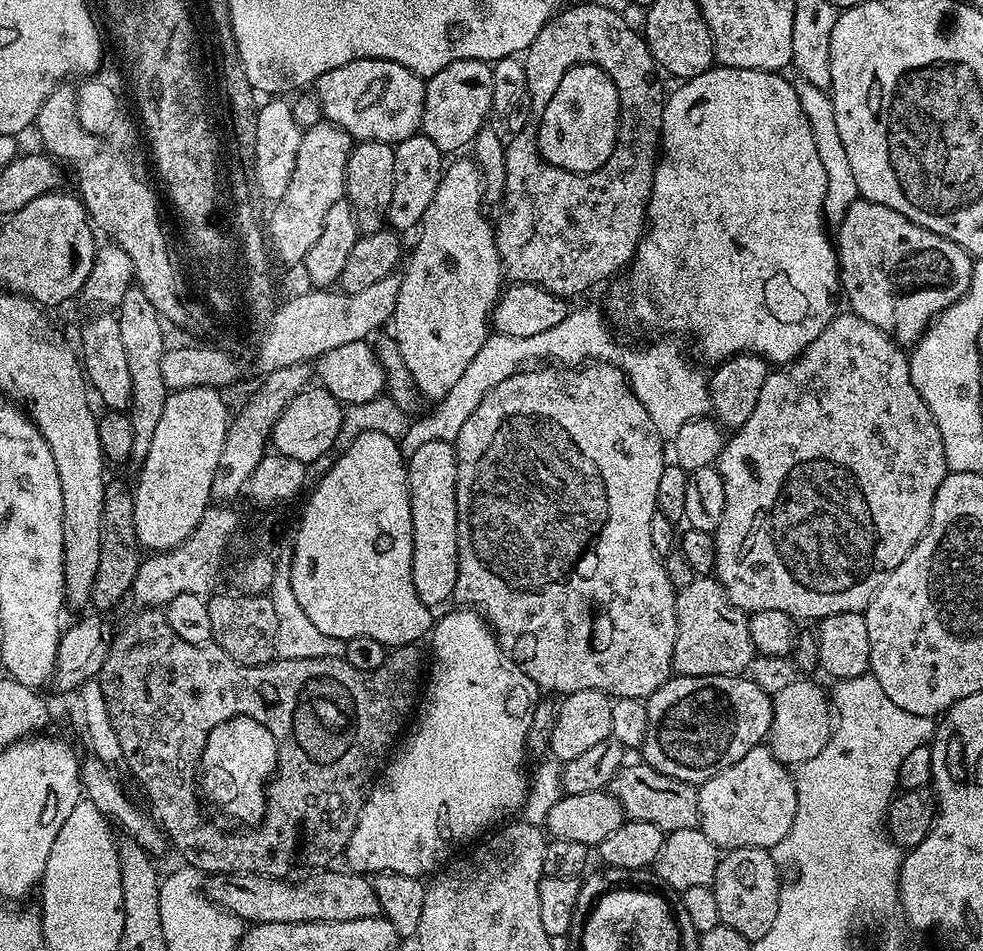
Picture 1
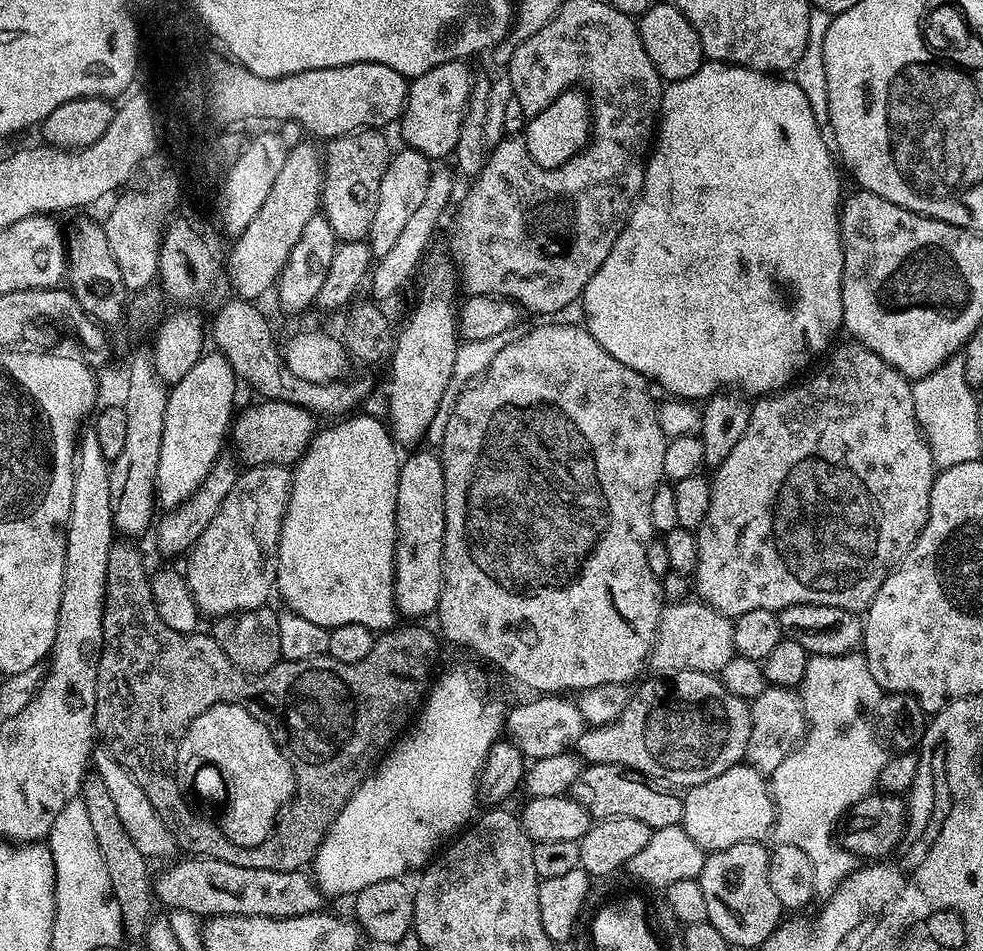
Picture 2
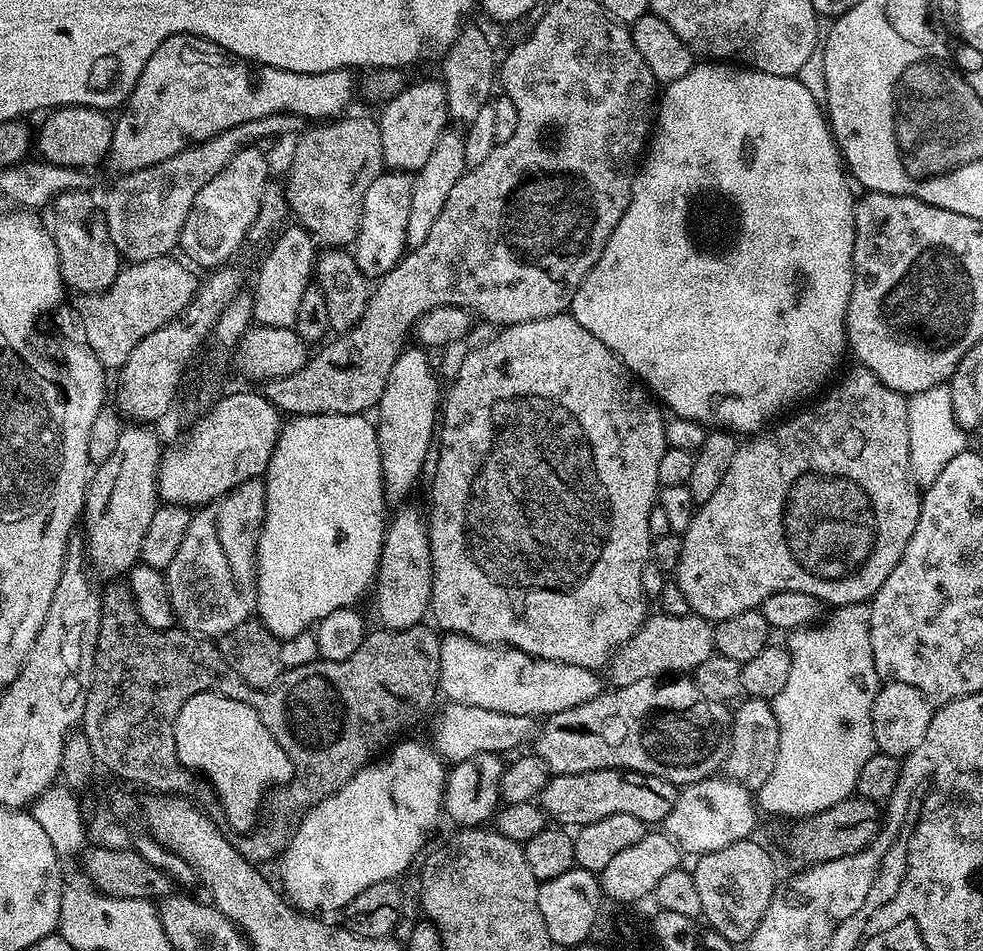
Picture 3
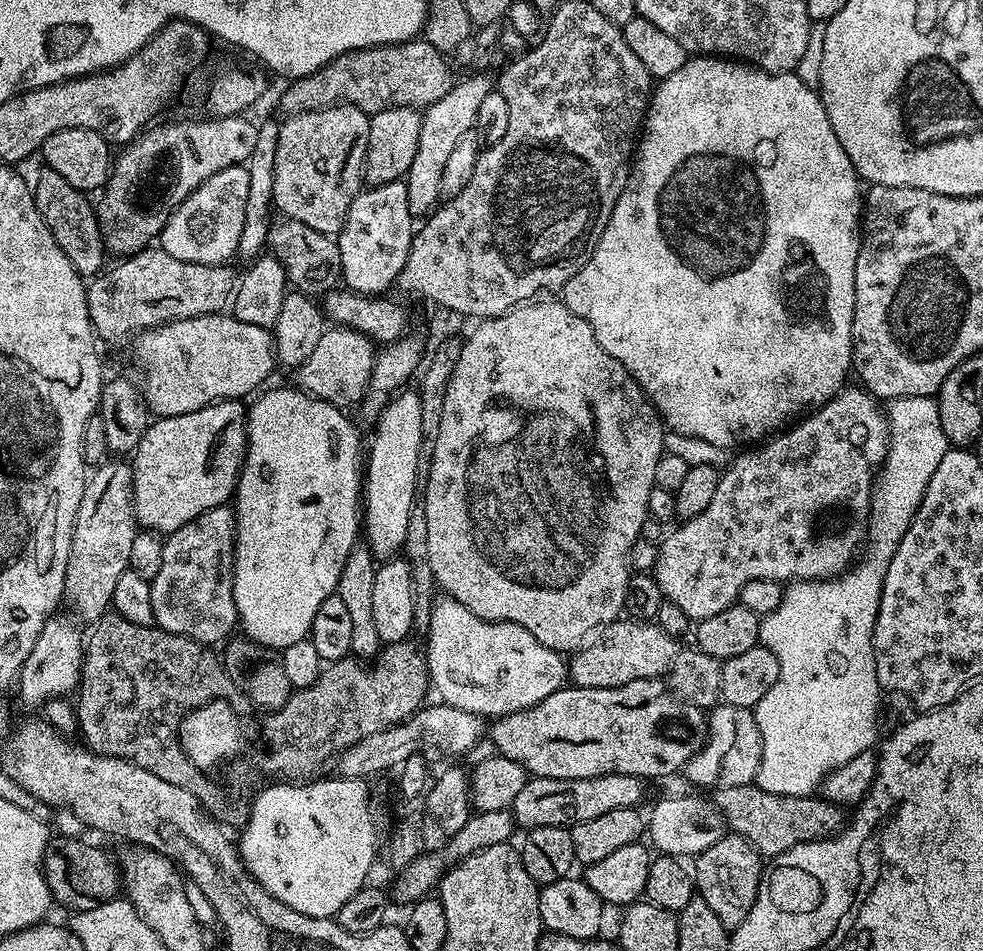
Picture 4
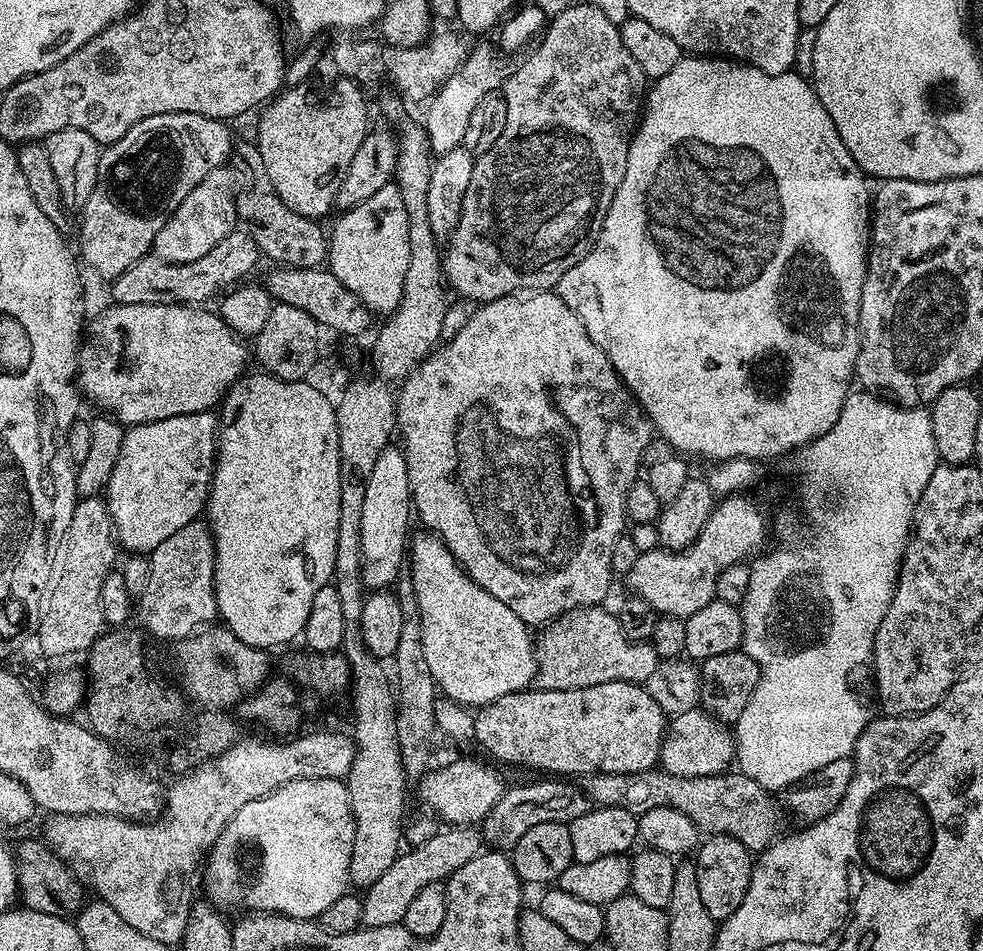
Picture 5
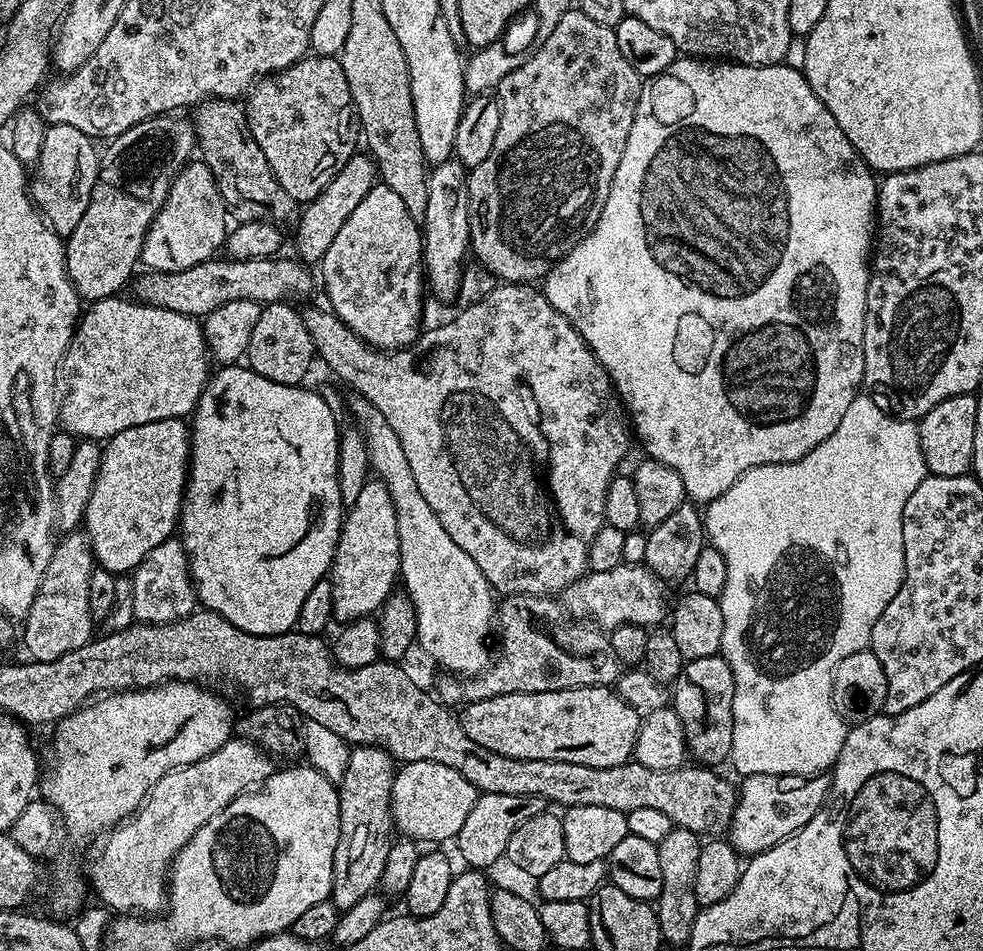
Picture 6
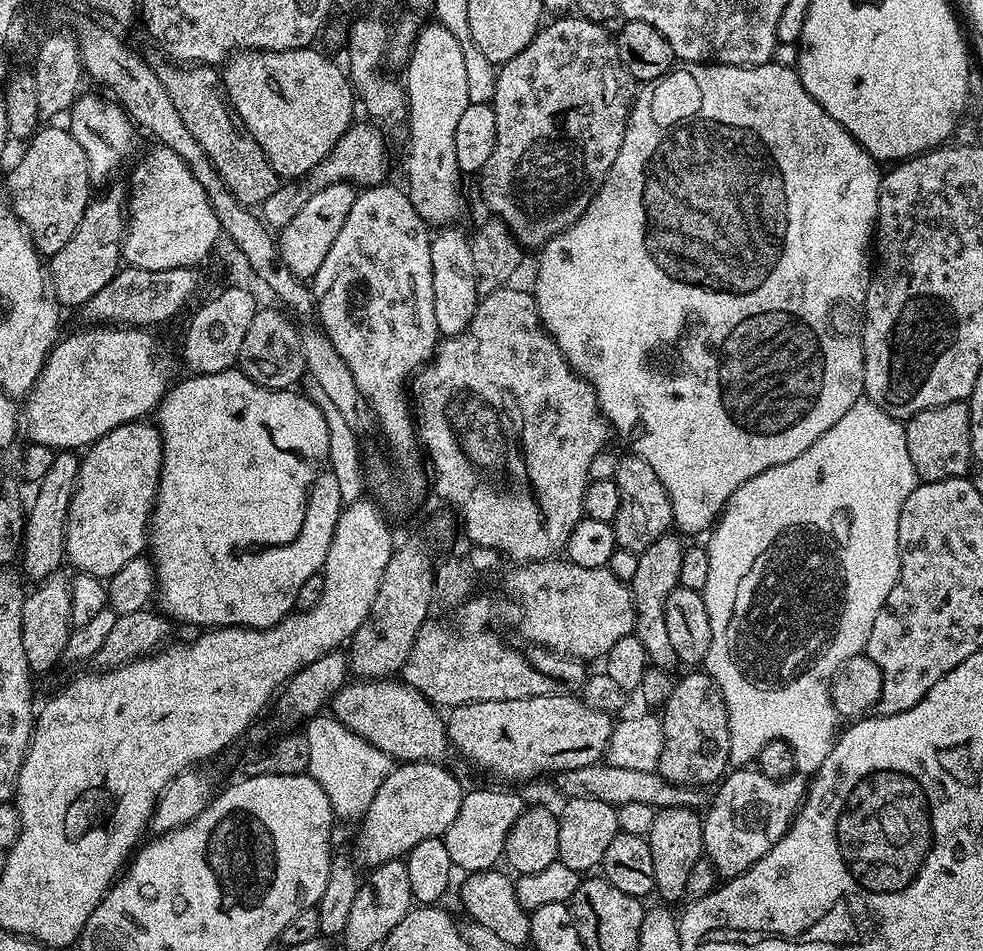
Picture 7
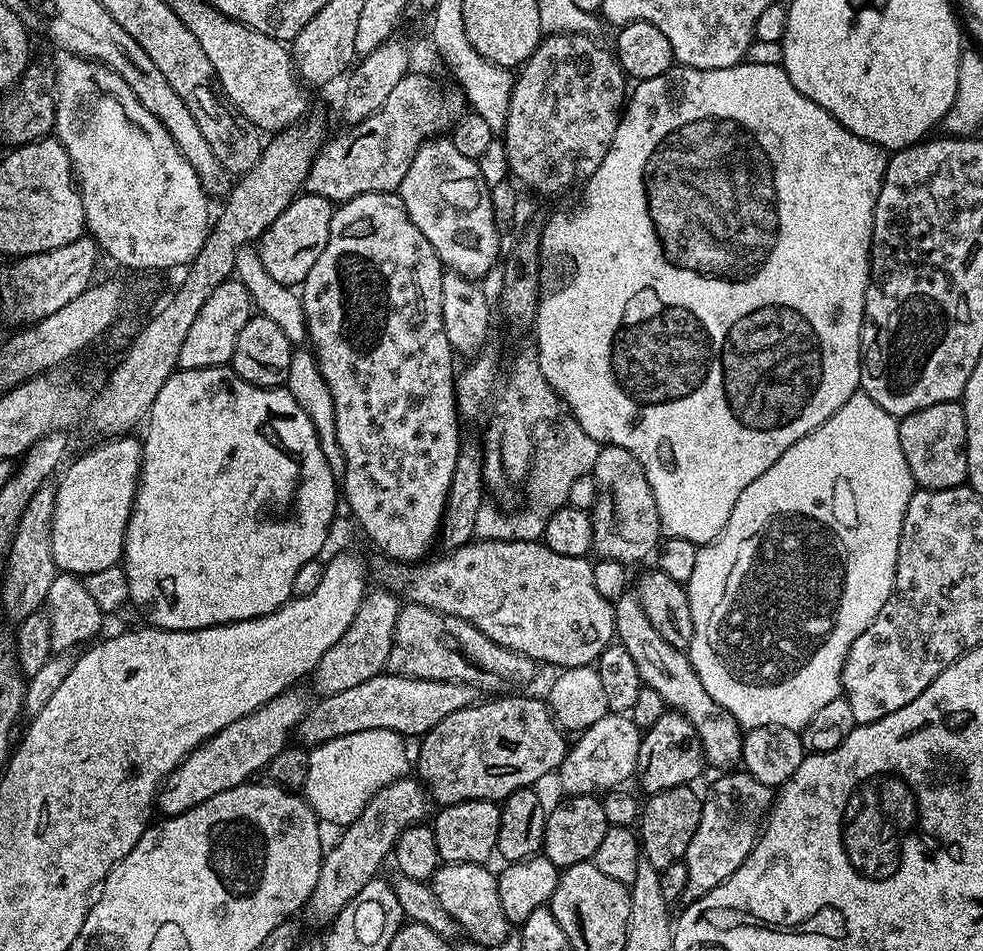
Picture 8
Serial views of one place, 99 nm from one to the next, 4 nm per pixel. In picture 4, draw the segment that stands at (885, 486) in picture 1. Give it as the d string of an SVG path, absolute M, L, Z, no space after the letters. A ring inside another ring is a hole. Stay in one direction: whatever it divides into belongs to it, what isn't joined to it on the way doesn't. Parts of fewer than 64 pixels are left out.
M860 386L855 387L845 387L836 393L833 400L819 405L818 410L805 415L803 419L793 423L787 430L765 439L757 447L761 447L757 452L748 452L745 456L738 457L737 460L735 457L728 467L721 471L718 491L714 493L714 498L710 498L710 506L706 506L706 510L702 510L702 514L694 514L688 520L683 521L679 525L681 528L676 528L673 532L671 529L665 535L664 543L659 545L660 557L657 558L654 569L656 584L660 588L661 597L667 603L686 610L689 621L699 622L710 618L710 614L722 614L722 610L726 610L739 601L742 586L746 586L746 582L751 580L774 580L777 582L831 580L837 576L843 576L849 568L853 567L866 540L868 521L872 511L874 481L877 479L878 469L883 465L888 453L888 417L885 409L882 407L881 401L871 392Z

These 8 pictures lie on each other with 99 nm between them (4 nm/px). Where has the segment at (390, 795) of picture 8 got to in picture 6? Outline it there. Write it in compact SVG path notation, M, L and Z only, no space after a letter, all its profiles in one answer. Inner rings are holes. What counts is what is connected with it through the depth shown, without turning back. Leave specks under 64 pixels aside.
M410 762L396 773L392 787L392 822L401 837L423 840L455 841L458 830L466 823L478 793L458 770L442 766L438 762Z

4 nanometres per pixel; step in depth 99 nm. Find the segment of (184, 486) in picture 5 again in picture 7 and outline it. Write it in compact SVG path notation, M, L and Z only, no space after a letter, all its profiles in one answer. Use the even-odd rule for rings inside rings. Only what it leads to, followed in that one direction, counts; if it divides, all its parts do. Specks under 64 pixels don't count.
M147 419L135 420L129 424L120 424L114 430L110 430L110 434L106 434L102 438L98 438L89 444L83 453L80 461L80 473L78 474L78 482L76 483L76 492L72 496L72 501L68 507L68 525L64 531L64 555L67 563L73 564L76 572L89 572L91 576L107 578L118 574L118 570L122 570L122 566L126 566L126 562L130 562L135 556L141 555L145 551L146 545L150 540L150 521L152 519L152 509L156 507L156 488L160 485L160 471L162 470L162 454L164 447L162 446L162 438L160 437L160 429L155 423L148 424Z

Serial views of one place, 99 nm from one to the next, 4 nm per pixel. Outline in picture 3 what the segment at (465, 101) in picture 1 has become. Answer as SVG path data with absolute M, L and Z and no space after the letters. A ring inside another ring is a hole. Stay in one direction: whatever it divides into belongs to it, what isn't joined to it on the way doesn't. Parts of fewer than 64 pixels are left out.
M436 78L420 80L412 85L409 83L383 106L385 108L378 115L378 123L385 165L397 172L419 172L422 166L426 166L434 146L438 144L438 138L450 124L443 83Z

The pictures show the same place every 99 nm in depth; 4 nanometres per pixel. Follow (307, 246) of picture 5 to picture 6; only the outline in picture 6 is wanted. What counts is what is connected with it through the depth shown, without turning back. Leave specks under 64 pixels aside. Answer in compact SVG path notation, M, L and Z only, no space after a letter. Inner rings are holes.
M213 98L195 105L191 113L192 131L196 134L199 159L214 174L218 190L224 199L227 215L233 221L245 224L255 220L267 220L277 226L291 225L298 216L297 201L282 190L262 146L254 142L254 134L248 129L248 118L236 100Z

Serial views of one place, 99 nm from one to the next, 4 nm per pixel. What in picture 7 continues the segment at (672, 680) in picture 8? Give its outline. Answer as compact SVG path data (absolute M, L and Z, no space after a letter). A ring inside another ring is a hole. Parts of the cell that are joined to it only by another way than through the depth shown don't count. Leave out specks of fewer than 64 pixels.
M676 534L659 536L646 550L638 554L638 570L630 582L632 601L636 611L635 636L644 647L651 667L661 670L672 670L678 664L674 654L674 646L670 646L670 634L666 634L666 616L664 606L666 598L672 593L673 588L680 583L680 570L682 568L682 554L685 545L680 544L681 537Z

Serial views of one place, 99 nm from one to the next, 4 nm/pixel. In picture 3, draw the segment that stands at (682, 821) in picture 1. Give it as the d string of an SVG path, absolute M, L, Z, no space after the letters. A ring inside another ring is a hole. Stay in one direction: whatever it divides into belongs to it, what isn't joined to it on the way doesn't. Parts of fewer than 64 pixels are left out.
M603 768L578 774L553 775L540 792L538 803L545 817L552 816L557 825L579 826L598 822L598 818L610 818L610 814L630 814L645 826L659 825L674 810L677 785L661 776L645 772L629 772L622 768Z

